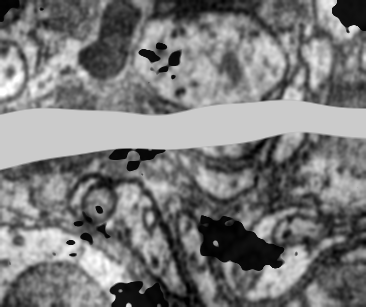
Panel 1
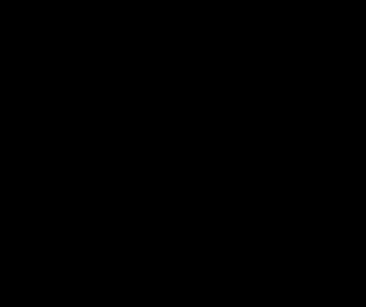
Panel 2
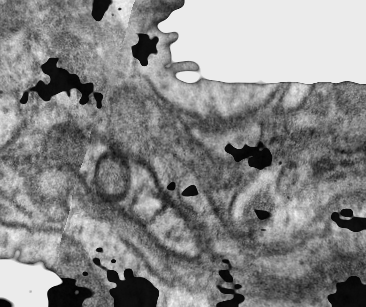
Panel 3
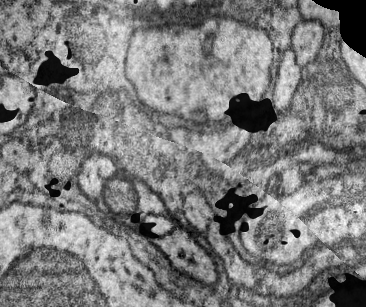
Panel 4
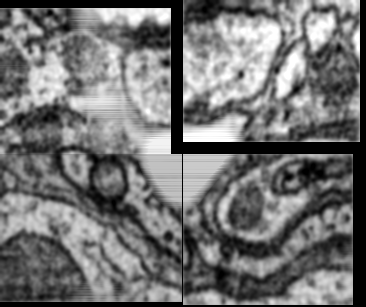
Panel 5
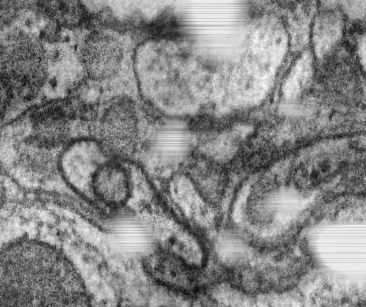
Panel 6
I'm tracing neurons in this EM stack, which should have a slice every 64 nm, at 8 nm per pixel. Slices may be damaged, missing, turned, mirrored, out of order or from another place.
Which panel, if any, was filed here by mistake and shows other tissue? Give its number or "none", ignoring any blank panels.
none

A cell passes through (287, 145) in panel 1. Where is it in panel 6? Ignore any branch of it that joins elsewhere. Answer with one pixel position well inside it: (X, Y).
(301, 73)

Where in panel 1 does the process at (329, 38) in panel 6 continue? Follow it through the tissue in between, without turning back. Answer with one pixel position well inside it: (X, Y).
(320, 55)

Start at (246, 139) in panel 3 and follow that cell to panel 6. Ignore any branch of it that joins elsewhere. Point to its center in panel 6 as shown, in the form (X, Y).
(223, 145)

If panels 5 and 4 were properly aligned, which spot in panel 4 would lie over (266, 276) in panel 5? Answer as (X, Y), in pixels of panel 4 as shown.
(294, 285)

